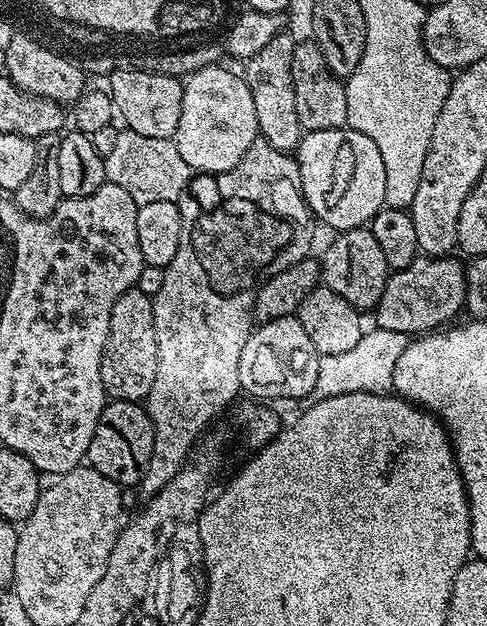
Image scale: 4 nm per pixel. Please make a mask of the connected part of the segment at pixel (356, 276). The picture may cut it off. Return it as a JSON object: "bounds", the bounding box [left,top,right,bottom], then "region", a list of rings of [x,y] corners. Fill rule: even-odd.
{"bounds":[320,227,392,309],"region":[[[369,227],[339,232],[333,238],[335,240],[327,246],[326,253],[320,256],[321,283],[336,290],[336,294],[340,294],[340,298],[344,298],[344,302],[348,302],[353,308],[374,309],[384,294],[386,279],[392,271],[388,262],[384,262],[384,254],[380,251],[376,238]]]}

